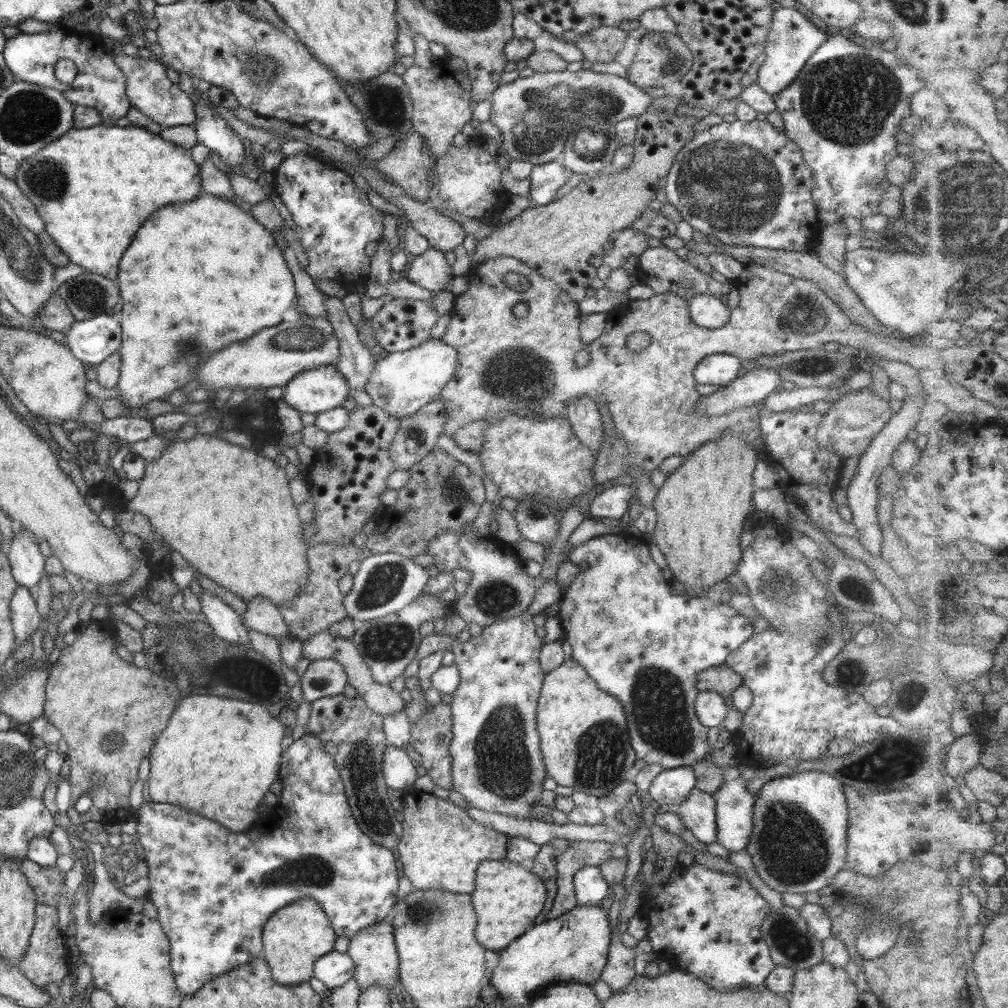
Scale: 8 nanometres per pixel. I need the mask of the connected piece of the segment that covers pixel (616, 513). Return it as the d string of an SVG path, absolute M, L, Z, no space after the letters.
M607 484L598 489L595 497L588 502L589 513L587 518L621 518L627 510L629 501L634 492L633 486Z

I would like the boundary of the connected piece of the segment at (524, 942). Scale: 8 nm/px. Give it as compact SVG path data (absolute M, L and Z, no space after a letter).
M576 905L571 909L568 914L527 928L499 952L499 962L491 972L489 984L503 1002L521 1006L551 984L569 980L591 986L600 978L610 943L607 912L600 905Z

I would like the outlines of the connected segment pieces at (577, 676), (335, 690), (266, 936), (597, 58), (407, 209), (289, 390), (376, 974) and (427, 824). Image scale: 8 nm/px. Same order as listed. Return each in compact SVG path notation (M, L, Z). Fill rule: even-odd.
M565 660L557 668L544 674L537 699L536 722L546 777L553 779L556 785L601 797L630 779L636 756L629 742L624 708L619 700L597 688L595 681L573 660Z
M334 660L311 661L298 680L302 698L311 702L323 697L342 694L346 674L343 667Z
M307 896L297 898L279 909L271 914L262 927L262 959L267 962L270 974L277 984L307 982L312 977L315 960L333 950L336 934L319 904Z
M600 26L576 37L575 48L580 50L583 59L591 64L613 62L623 46L627 34L619 27Z
M403 194L393 203L402 209L413 230L426 238L431 248L443 253L453 251L453 248L459 246L466 237L459 223L429 208L424 202L413 200Z
M333 365L301 372L281 390L280 398L291 408L313 415L341 407L349 394L345 378Z
M386 919L378 924L368 925L367 928L359 928L359 932L349 938L345 954L353 961L354 979L360 990L377 984L383 990L399 995L394 987L397 984L398 956L393 939L393 928Z
M411 789L402 796L401 814L402 835L395 848L404 876L417 890L471 894L477 864L482 860L506 858L505 843L509 837L474 822L448 799Z

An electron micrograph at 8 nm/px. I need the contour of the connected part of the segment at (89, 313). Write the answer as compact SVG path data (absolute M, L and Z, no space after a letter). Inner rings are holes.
M87 272L59 285L57 295L76 321L111 313L120 301L116 281Z

